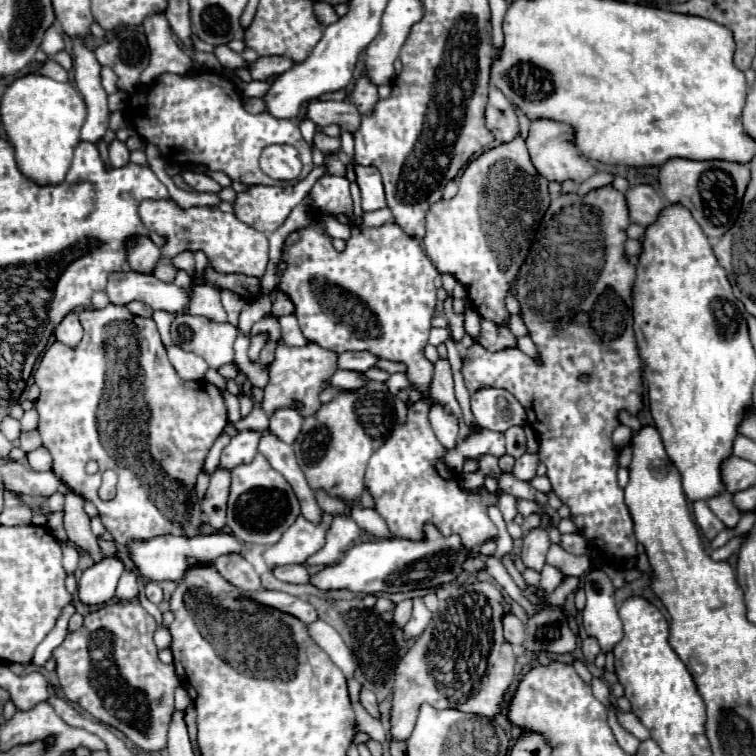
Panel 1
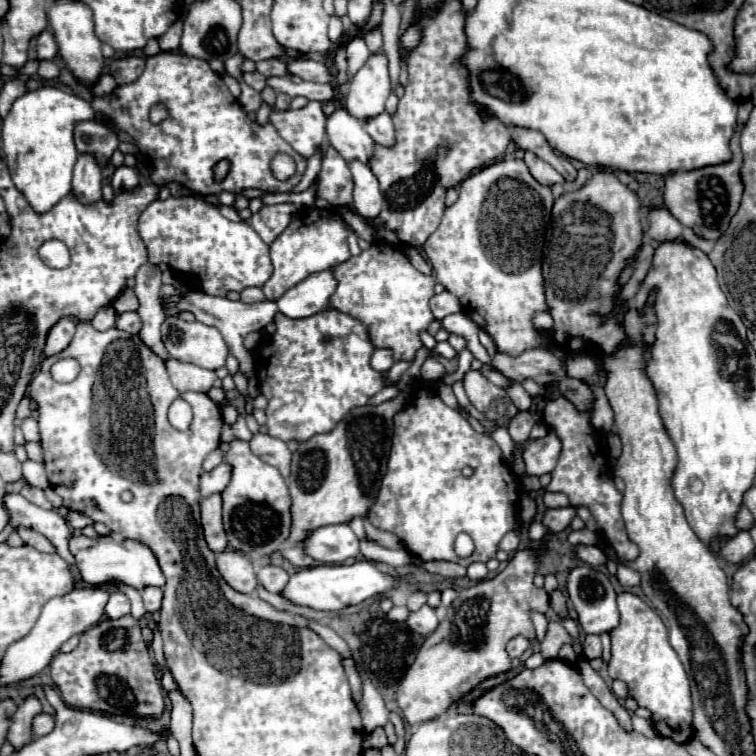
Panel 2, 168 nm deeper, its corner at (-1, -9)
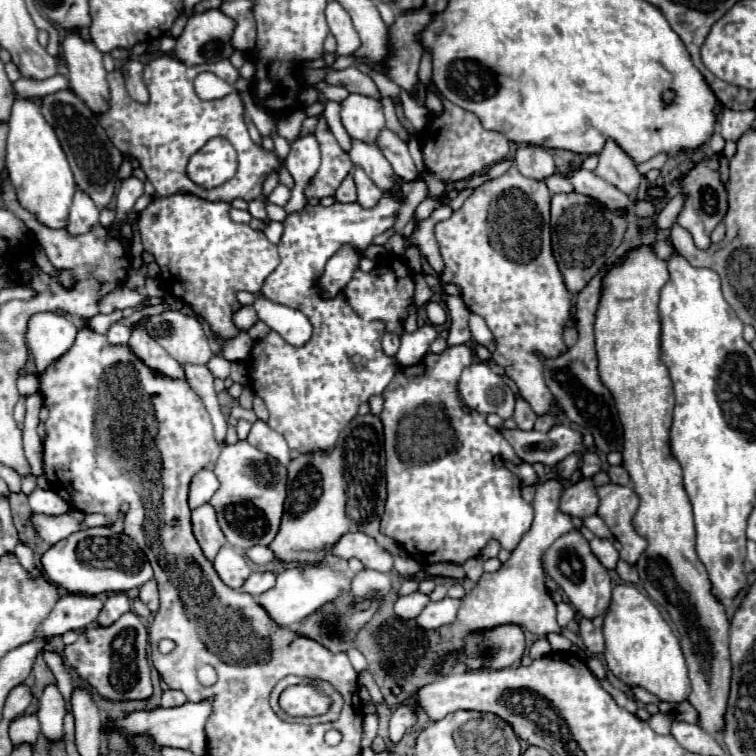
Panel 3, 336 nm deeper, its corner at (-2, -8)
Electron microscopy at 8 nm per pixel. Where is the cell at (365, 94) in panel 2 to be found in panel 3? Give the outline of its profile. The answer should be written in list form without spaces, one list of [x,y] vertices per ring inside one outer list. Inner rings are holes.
[[[352,93],[340,103],[340,107],[342,125],[348,131],[350,139],[376,143],[378,133],[384,129],[382,105],[376,105],[376,101],[372,101],[370,97],[360,97]]]

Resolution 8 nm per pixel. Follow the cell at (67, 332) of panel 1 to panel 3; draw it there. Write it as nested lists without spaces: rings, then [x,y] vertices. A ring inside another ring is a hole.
[[[36,313],[30,317],[26,345],[38,373],[44,373],[50,363],[58,361],[74,345],[76,333],[76,325],[58,313]]]

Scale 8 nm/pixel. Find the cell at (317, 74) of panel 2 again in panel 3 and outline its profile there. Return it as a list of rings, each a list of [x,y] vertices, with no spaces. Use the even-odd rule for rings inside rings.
[[[356,65],[348,67],[348,69],[342,69],[342,71],[330,71],[326,75],[326,83],[330,85],[342,85],[346,87],[350,93],[360,93],[360,95],[366,95],[366,97],[372,97],[376,101],[380,101],[380,91],[376,87],[376,83],[372,81],[372,77],[368,77],[366,73],[358,71]]]

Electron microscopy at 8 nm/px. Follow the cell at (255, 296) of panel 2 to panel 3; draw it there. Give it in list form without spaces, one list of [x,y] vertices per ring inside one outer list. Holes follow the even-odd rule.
[[[256,295],[254,309],[258,313],[258,319],[264,321],[272,331],[276,331],[290,345],[302,347],[310,341],[312,323],[302,311],[268,301],[264,295]]]

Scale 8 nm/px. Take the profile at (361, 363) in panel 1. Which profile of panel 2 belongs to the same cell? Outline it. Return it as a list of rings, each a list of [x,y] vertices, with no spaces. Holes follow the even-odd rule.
[[[383,348],[383,350],[375,350],[371,356],[371,366],[373,370],[385,374],[391,366],[393,366],[393,358],[391,358],[391,350]]]

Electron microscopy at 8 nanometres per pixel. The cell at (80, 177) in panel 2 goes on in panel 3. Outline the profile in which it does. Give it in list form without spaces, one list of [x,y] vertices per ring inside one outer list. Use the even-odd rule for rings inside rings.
[[[76,191],[74,203],[70,209],[70,223],[68,223],[66,231],[70,235],[88,233],[92,227],[96,227],[98,215],[100,215],[100,211],[96,209],[96,205],[92,205],[92,199],[86,193]]]

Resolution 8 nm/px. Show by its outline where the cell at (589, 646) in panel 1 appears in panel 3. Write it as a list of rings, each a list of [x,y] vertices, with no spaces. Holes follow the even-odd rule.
[[[576,613],[576,623],[580,627],[580,637],[582,637],[584,645],[586,645],[586,651],[590,655],[602,653],[604,651],[604,635],[602,635],[602,631],[598,627],[594,627],[592,621],[582,617],[580,613]]]

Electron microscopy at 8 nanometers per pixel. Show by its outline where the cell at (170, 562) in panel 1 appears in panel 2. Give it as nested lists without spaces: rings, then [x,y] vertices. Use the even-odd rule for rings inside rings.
[[[73,536],[69,548],[77,560],[81,578],[89,586],[101,586],[105,582],[123,582],[137,590],[143,590],[147,586],[157,586],[157,588],[165,586],[165,576],[157,562],[155,552],[137,540],[113,540],[113,536],[101,536],[101,538]]]

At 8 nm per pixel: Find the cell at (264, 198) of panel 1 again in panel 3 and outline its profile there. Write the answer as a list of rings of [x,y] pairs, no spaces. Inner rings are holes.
[[[268,221],[266,227],[264,227],[264,235],[270,239],[270,243],[278,245],[278,243],[280,243],[280,237],[282,237],[282,223]]]

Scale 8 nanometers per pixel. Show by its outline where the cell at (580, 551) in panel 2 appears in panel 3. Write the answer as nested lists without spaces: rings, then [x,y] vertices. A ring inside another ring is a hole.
[[[594,537],[594,539],[590,541],[590,545],[592,545],[592,553],[596,553],[596,557],[600,559],[600,563],[602,563],[606,569],[614,569],[614,567],[616,567],[616,563],[618,563],[618,551],[614,549],[612,541]]]

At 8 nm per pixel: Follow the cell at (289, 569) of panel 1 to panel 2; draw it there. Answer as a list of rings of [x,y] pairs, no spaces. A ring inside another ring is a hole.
[[[263,566],[257,572],[257,580],[269,590],[269,592],[281,592],[285,584],[289,582],[289,574],[281,566]]]

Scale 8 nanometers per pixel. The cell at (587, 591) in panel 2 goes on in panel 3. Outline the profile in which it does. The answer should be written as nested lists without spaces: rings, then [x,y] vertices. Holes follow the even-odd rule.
[[[572,529],[564,535],[560,535],[542,555],[542,569],[548,573],[548,577],[562,587],[570,603],[576,607],[576,611],[588,619],[602,615],[604,609],[608,609],[610,593],[612,593],[612,583],[608,569],[596,559],[592,553],[588,541],[580,533],[580,529]]]

